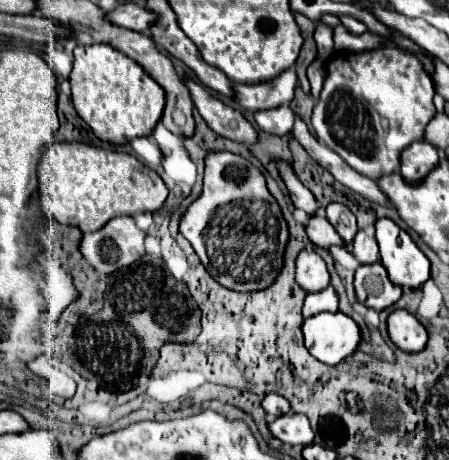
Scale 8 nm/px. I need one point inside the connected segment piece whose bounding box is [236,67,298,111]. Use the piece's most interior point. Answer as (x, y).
(280, 91)

